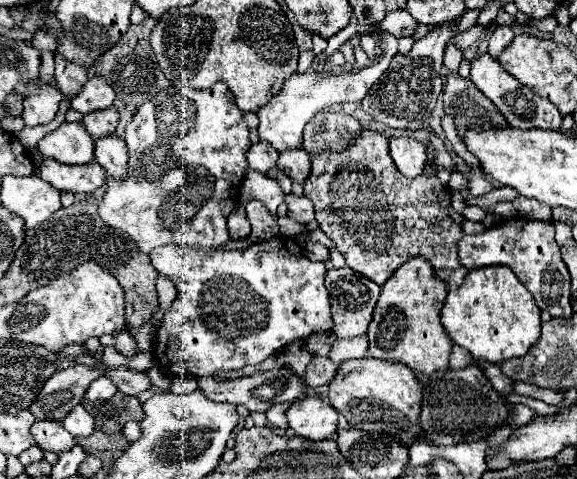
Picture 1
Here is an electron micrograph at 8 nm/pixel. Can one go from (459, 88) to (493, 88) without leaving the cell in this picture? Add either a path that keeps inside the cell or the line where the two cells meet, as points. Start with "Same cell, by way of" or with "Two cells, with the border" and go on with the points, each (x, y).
Two cells, with the border (470, 79), (484, 93), (484, 96), (492, 100), (493, 105), (496, 105), (497, 109), (506, 117), (509, 127)

